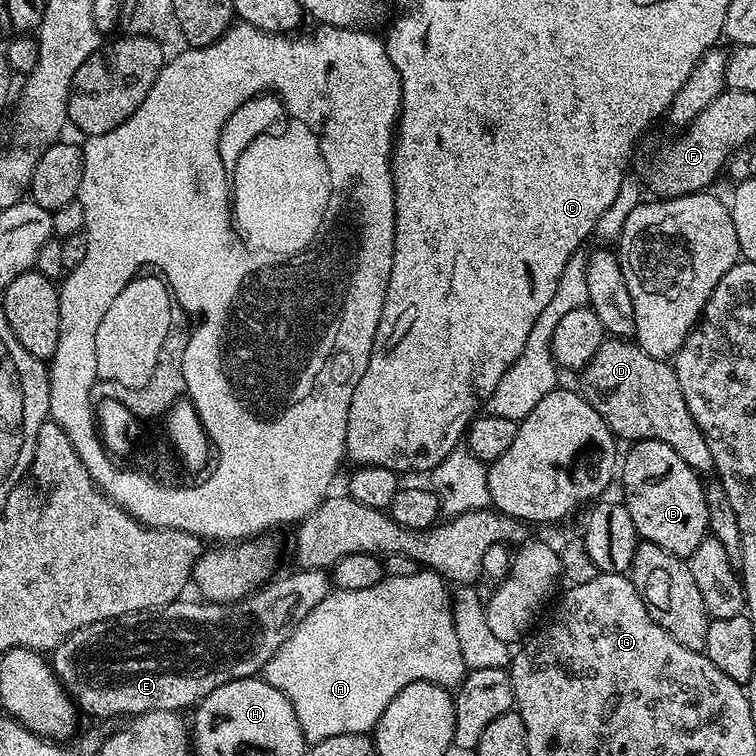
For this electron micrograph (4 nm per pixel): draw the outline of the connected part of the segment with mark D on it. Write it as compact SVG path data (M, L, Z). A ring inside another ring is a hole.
M605 338L598 346L598 354L582 369L582 376L583 396L602 414L613 436L627 442L657 440L670 446L697 474L713 471L710 446L706 446L702 430L698 430L690 410L686 410L682 386L678 386L675 367L668 360L646 354L631 339Z

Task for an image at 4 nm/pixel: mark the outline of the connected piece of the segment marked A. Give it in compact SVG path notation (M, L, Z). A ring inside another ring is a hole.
M417 570L412 576L381 578L378 586L370 586L370 590L350 590L349 592L333 590L326 598L322 598L322 602L318 602L318 606L314 606L314 610L310 610L310 614L306 614L306 618L302 618L302 622L298 622L296 631L290 634L290 638L286 638L278 654L274 654L274 658L270 658L270 662L264 667L262 679L270 686L274 686L274 690L282 690L282 694L286 694L290 706L294 706L294 714L298 714L298 726L302 726L302 734L309 745L322 742L322 738L334 738L334 734L371 733L382 718L386 706L394 702L398 690L410 686L410 682L425 680L452 690L464 679L466 669L462 662L462 646L458 646L458 630L454 626L452 598L449 581L431 570Z

